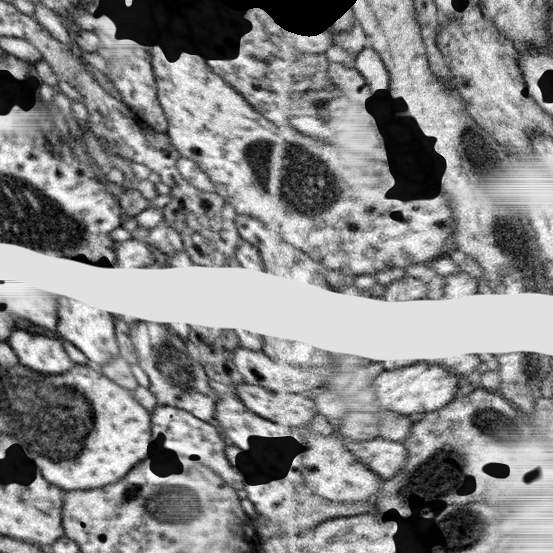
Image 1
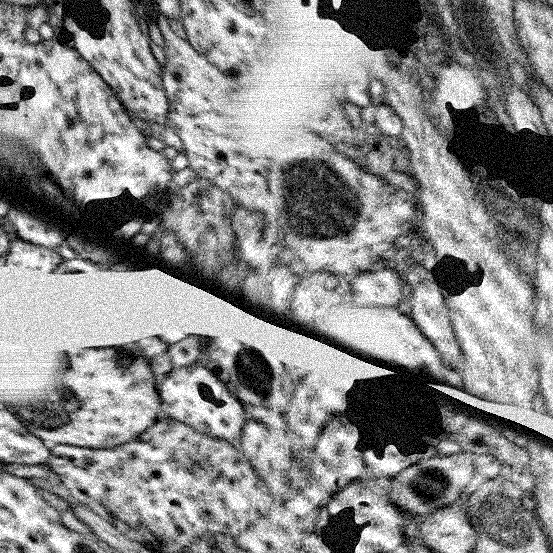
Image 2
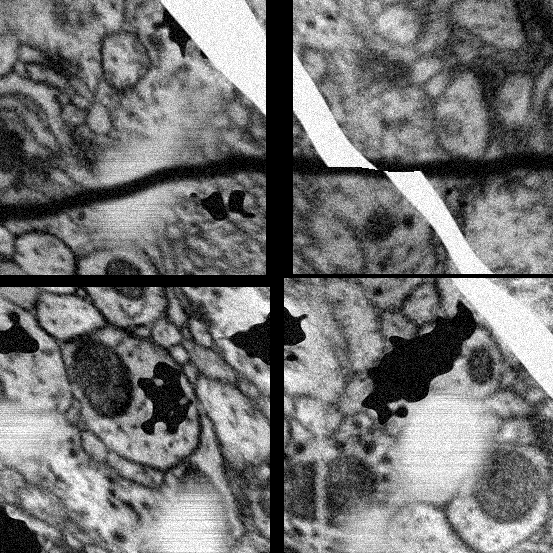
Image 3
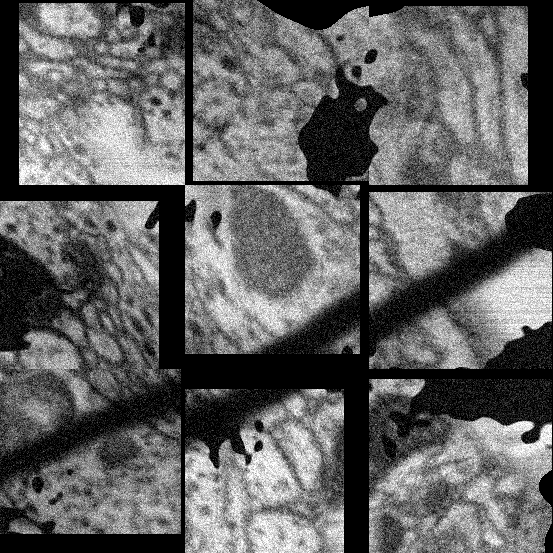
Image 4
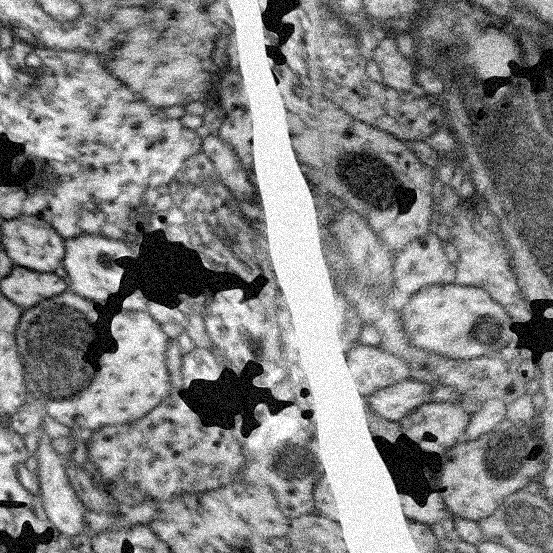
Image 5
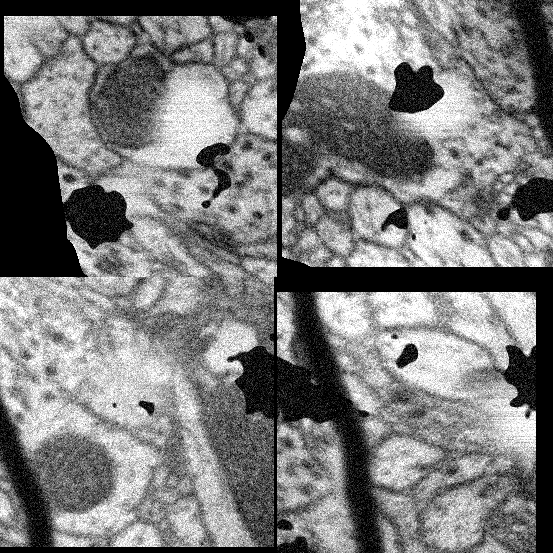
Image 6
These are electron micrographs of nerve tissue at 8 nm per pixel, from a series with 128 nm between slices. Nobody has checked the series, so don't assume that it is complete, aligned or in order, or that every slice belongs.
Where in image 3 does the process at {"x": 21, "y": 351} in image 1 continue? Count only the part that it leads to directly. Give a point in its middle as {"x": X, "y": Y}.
{"x": 64, "y": 317}

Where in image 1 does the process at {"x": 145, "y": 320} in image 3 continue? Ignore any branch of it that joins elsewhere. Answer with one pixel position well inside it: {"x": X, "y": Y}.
{"x": 88, "y": 326}

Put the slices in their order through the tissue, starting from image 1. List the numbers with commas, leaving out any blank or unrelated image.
1, 4, 2, 6, 5, 3

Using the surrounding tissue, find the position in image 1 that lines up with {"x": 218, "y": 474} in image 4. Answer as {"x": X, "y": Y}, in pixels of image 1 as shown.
{"x": 296, "y": 497}

